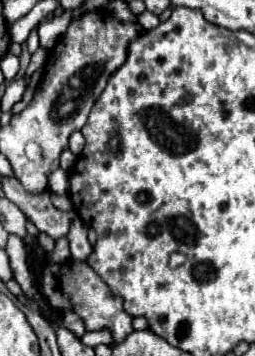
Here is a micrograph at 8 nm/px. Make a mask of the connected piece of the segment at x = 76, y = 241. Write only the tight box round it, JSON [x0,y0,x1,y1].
[67,217,93,261]

